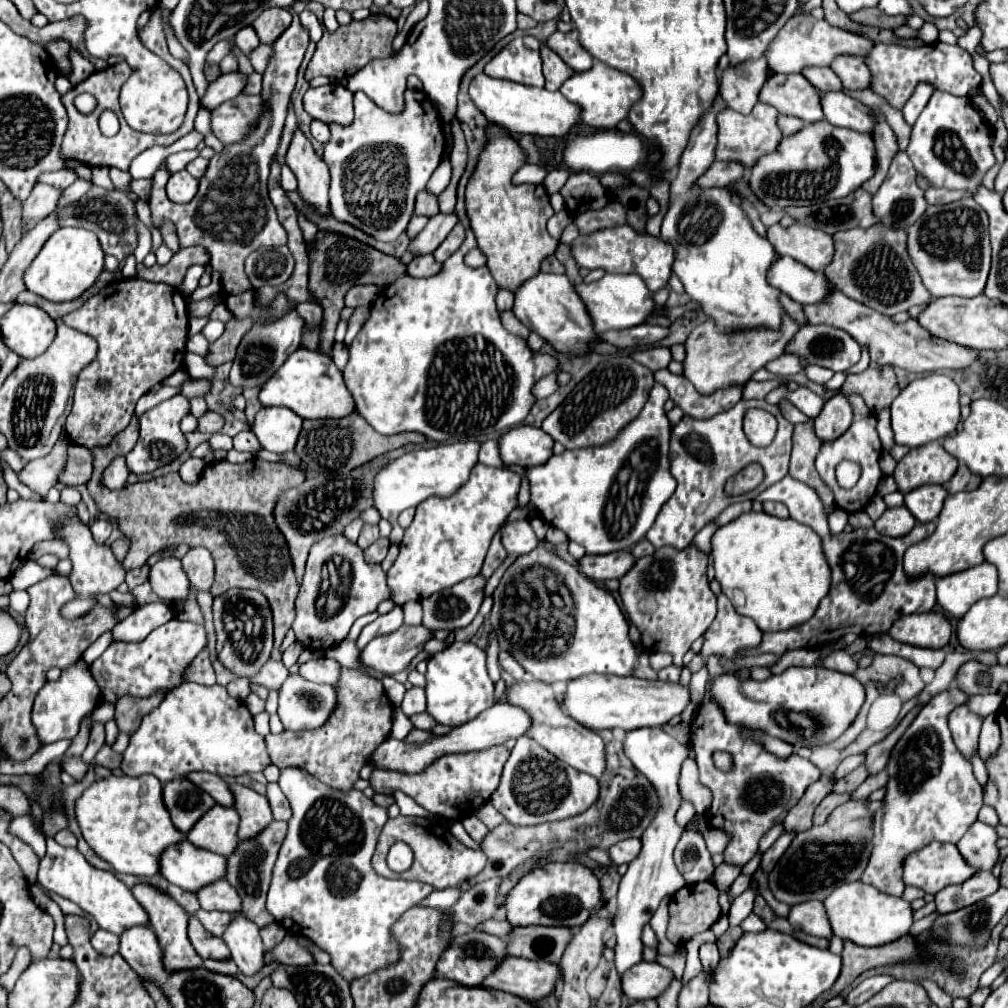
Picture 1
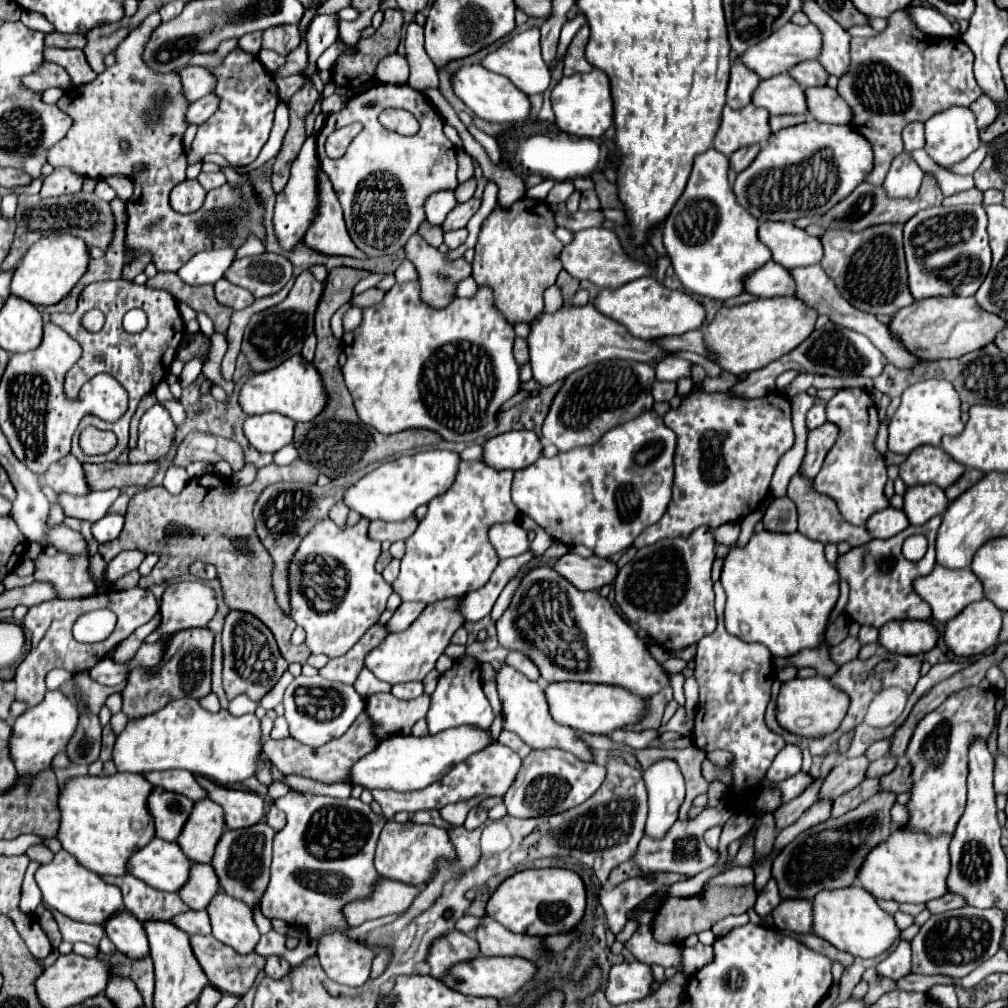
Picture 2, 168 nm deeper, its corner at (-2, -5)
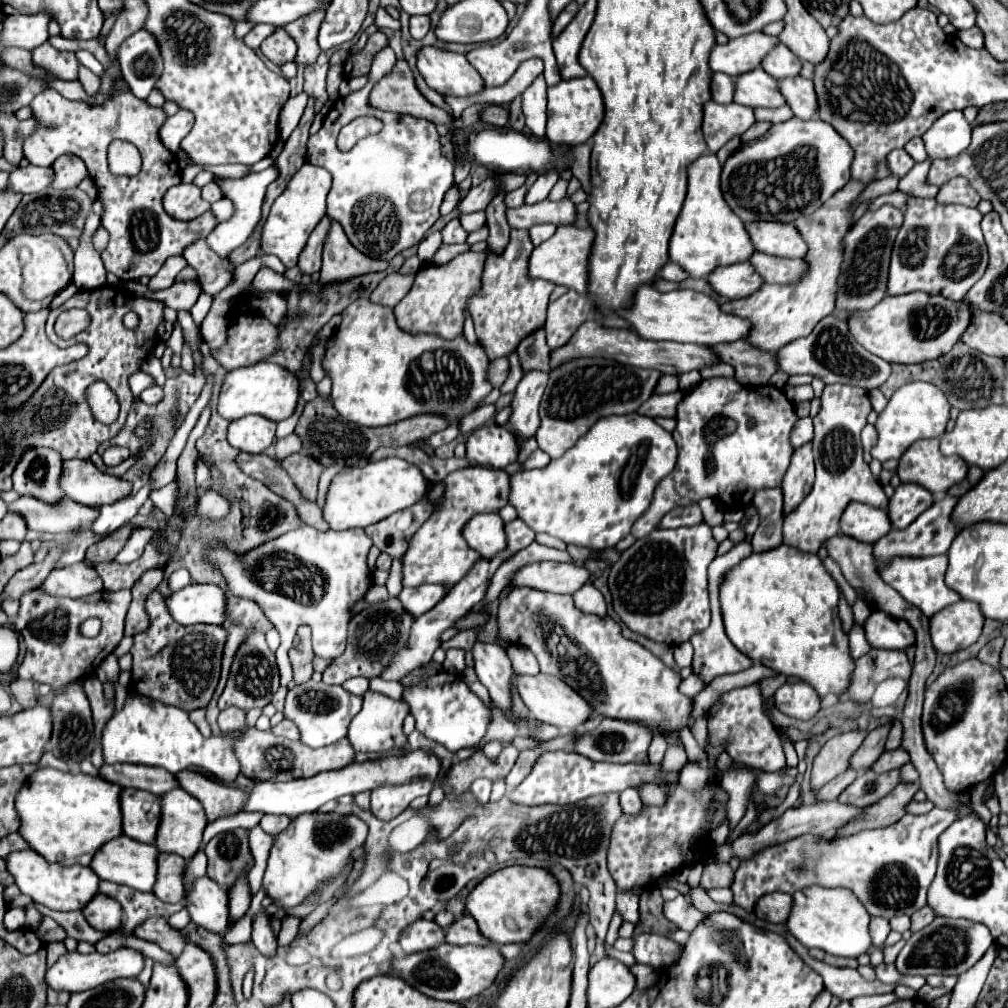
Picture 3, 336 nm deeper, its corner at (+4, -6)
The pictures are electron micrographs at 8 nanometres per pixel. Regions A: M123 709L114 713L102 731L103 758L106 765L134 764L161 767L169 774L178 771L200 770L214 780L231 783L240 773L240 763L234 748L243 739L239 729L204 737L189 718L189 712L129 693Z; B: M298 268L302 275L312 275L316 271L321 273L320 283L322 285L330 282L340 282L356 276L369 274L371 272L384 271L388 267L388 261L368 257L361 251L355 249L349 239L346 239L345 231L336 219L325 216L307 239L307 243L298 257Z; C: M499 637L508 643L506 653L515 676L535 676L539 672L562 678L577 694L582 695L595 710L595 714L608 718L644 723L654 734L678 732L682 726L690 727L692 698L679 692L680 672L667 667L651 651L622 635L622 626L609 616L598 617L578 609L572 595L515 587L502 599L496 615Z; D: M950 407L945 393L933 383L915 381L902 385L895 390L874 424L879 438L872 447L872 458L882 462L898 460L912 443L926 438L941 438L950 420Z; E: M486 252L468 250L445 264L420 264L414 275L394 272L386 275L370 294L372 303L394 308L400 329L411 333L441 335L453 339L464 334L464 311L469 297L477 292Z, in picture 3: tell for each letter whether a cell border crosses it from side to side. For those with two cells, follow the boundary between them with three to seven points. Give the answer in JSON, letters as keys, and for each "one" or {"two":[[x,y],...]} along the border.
{"A":"one","B":{"two":[[330,218],[321,250],[320,271]]},"C":{"two":[[508,645],[521,644],[528,648],[534,655],[540,671]]},"D":"one","E":{"two":[[414,275],[410,288],[396,303],[394,308]]}}

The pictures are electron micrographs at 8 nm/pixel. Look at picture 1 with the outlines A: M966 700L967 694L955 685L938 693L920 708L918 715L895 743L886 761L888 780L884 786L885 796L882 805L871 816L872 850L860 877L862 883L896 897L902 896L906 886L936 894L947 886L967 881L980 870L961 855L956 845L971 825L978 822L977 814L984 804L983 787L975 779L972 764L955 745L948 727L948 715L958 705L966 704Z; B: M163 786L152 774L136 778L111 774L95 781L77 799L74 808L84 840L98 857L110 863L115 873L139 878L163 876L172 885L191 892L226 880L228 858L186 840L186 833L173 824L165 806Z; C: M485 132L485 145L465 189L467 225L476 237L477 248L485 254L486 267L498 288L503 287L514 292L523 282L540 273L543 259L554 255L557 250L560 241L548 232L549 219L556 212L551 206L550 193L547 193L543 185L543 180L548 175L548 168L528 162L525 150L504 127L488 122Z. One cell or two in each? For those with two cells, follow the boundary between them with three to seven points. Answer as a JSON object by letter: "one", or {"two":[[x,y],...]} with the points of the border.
{"A":{"two":[[955,844],[952,842],[934,841],[913,852],[904,861],[902,868],[905,886]]},"B":{"two":[[185,840],[170,845],[163,852],[160,857],[160,875]]},"C":{"two":[[528,162],[512,177],[512,180],[515,183],[542,184]]}}

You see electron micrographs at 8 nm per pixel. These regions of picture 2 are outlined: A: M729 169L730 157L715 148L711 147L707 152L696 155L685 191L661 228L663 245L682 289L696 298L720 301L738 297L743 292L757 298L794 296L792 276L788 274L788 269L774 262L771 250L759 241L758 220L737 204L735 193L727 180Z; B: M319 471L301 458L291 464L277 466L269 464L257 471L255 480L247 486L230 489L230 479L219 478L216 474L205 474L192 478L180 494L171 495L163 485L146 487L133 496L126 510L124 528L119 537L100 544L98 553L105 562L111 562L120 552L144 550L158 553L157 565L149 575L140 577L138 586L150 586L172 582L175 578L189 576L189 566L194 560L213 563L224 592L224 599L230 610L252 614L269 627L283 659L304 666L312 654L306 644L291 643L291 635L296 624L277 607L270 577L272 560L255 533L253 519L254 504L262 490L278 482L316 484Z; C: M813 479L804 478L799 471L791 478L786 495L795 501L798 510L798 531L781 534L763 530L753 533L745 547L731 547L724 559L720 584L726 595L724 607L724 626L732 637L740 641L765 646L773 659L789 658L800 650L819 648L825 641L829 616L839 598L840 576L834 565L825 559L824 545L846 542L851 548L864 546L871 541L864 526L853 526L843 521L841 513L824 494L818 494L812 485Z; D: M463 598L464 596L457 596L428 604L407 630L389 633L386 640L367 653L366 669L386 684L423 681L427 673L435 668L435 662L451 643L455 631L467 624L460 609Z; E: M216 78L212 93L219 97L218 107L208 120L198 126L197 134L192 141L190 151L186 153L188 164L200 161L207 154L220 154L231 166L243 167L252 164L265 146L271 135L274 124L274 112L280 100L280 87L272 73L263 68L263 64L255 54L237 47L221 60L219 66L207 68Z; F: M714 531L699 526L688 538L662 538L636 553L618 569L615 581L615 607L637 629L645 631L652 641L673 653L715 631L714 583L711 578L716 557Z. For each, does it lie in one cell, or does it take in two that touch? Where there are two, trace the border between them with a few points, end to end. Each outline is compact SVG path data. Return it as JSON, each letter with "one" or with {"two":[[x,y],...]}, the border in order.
{"A":{"two":[[771,260],[769,259],[742,280],[742,286],[745,291]]},"B":"one","C":{"two":[[797,531],[819,541],[823,545]]},"D":"one","E":"one","F":"one"}

